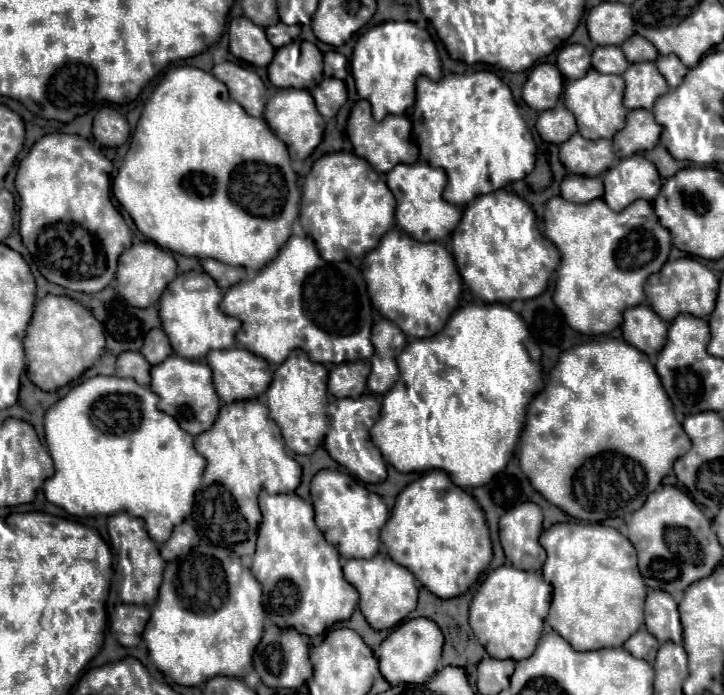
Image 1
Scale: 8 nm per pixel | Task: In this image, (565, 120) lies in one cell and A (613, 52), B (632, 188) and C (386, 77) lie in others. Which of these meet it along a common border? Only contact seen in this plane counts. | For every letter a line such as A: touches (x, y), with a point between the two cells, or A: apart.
A: apart
B: apart
C: apart

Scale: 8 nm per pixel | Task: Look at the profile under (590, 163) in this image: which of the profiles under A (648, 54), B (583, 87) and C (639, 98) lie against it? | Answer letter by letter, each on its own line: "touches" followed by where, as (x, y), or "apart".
A: apart
B: touches (592, 138)
C: apart

